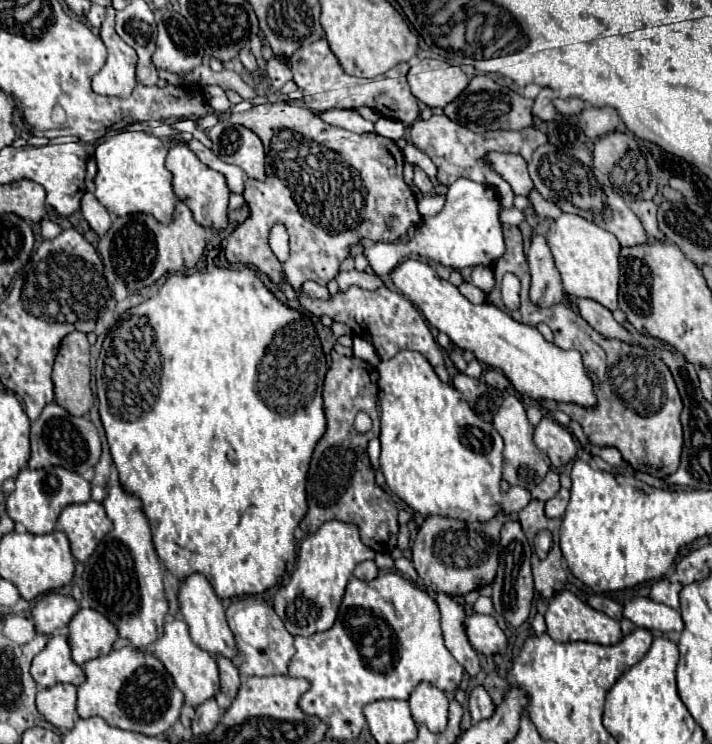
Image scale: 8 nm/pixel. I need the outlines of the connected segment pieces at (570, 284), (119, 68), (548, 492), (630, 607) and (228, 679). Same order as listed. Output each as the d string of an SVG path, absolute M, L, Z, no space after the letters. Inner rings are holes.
M561 213L547 231L547 243L551 247L555 267L561 275L561 285L567 295L593 299L607 309L617 309L617 289L619 289L619 241L613 233L601 229L593 221L579 215Z
M107 7L107 19L101 27L101 39L107 47L107 63L91 79L91 89L99 95L127 97L131 95L135 81L137 53L115 31L115 9Z
M549 471L545 475L545 479L531 491L531 495L535 499L539 499L539 501L549 501L557 491L559 491L559 475L553 473L553 471Z
M635 597L623 605L623 617L633 621L637 627L649 631L681 631L683 621L679 619L679 611L663 605L651 603L647 597Z
M215 655L217 667L219 667L219 679L221 679L221 689L215 695L219 707L225 711L231 705L231 699L235 699L235 691L239 689L239 671L235 671L235 665L231 659L223 655Z

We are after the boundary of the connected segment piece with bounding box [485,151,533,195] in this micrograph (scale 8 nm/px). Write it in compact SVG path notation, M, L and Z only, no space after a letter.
M493 151L487 153L485 163L511 185L515 195L529 195L533 191L533 183L527 175L527 161L521 155Z

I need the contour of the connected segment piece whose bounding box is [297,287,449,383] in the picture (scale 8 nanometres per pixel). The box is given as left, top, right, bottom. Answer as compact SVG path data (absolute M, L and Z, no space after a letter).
M349 287L347 291L339 291L329 299L311 299L309 295L303 295L301 291L297 291L297 293L299 293L297 299L299 299L303 309L307 309L309 313L313 313L317 317L329 315L333 321L349 325L355 335L359 335L359 337L373 343L373 347L377 349L381 359L391 359L401 349L417 351L417 353L427 357L427 361L431 363L437 377L443 383L449 383L449 373L445 369L443 351L435 343L423 315L419 313L419 309L411 301L407 301L397 291L391 291L387 287L379 287L375 291L365 291L361 287Z

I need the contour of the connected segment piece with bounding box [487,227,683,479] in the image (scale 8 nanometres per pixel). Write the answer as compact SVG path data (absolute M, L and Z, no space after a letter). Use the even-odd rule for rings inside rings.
M503 227L503 237L505 237L507 249L491 267L493 277L495 277L495 287L487 293L487 303L499 309L505 309L501 301L501 293L499 293L499 287L501 287L499 283L507 271L515 273L521 279L521 309L509 311L509 315L515 321L525 323L525 325L537 325L537 323L549 325L555 335L553 343L559 349L579 351L583 357L585 371L591 377L591 383L597 395L597 403L591 409L575 405L575 403L557 403L557 401L545 401L545 399L539 399L539 405L547 411L557 411L557 409L565 411L573 421L577 421L583 427L587 439L593 445L619 449L621 457L635 471L649 473L659 479L665 479L671 473L675 473L679 467L681 447L683 447L683 431L681 431L681 421L679 421L679 411L683 409L683 403L681 403L679 391L675 387L675 381L667 365L649 349L603 339L567 303L555 303L551 307L533 305L529 301L531 277L529 277L527 259L523 253L521 231L519 227Z

